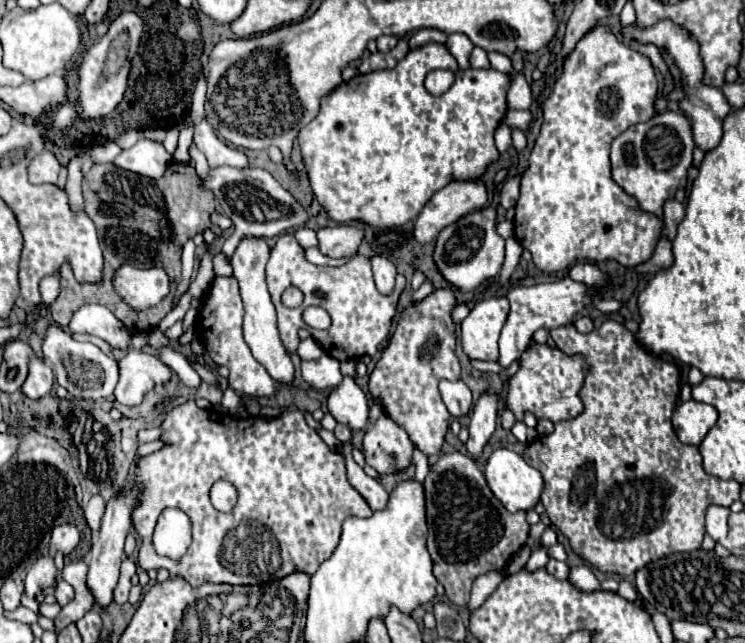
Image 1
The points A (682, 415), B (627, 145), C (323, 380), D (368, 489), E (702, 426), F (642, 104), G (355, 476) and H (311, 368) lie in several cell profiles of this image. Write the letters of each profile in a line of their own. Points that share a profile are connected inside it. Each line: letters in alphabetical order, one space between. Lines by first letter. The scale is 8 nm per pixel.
A E
B
C H
D G
F

